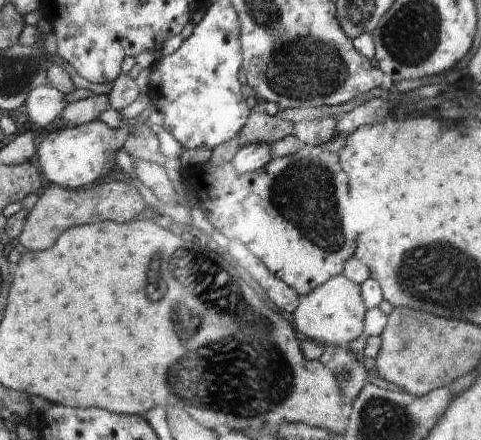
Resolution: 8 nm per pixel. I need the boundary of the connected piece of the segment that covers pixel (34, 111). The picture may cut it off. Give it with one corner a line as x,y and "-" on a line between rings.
47,84
32,91
32,94
27,98
23,111
28,112
34,128
45,128
56,116
61,114
68,104
64,100
64,96
65,94

